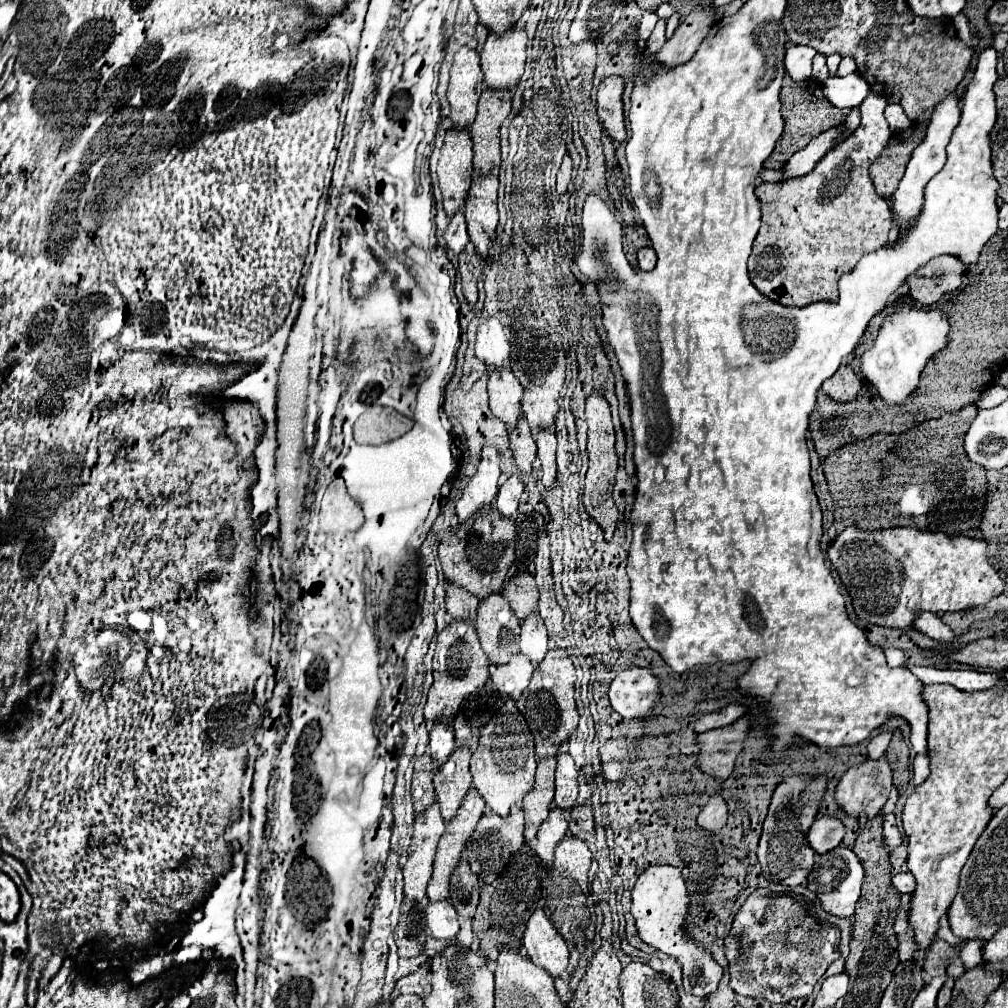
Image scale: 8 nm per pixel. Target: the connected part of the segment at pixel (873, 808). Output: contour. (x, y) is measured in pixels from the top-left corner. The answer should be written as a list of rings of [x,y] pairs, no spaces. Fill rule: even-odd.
[[[867,759],[841,777],[835,789],[835,801],[851,819],[859,819],[861,813],[865,819],[873,819],[889,799],[891,787],[887,759]]]

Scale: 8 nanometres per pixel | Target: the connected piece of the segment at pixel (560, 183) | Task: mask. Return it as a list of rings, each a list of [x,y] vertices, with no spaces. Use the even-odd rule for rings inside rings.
[[[569,155],[563,157],[563,163],[559,167],[559,173],[557,173],[557,193],[565,193],[569,183],[571,183],[571,169],[573,169],[573,161]]]

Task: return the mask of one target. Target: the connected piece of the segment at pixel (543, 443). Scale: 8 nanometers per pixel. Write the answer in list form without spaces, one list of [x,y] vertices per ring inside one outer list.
[[[545,427],[545,429],[537,431],[537,457],[541,459],[541,467],[543,467],[543,483],[545,483],[547,489],[553,487],[555,475],[557,475],[555,449],[557,449],[555,429],[553,429],[553,427]]]

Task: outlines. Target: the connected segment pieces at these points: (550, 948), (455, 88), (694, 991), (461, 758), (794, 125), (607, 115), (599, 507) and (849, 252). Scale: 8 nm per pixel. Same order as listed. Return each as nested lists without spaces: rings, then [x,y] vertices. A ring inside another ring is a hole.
[[[535,909],[535,913],[529,917],[525,935],[523,935],[523,947],[529,955],[529,959],[549,971],[549,975],[563,975],[569,961],[569,949],[565,939],[557,933],[549,917],[543,913],[543,909]]]
[[[461,47],[451,65],[447,101],[451,105],[451,121],[455,127],[467,127],[477,113],[477,101],[483,91],[483,71],[475,49]]]
[[[669,865],[647,867],[639,875],[633,887],[631,913],[635,917],[635,925],[641,941],[663,953],[673,955],[683,967],[683,989],[691,995],[707,997],[717,989],[717,983],[721,981],[723,971],[701,945],[685,937],[683,923],[685,923],[687,905],[689,905],[687,887],[685,887],[685,881],[681,879],[681,871],[677,871],[675,867],[669,867]]]
[[[457,747],[449,755],[449,759],[435,771],[433,785],[445,821],[449,821],[457,813],[457,807],[461,805],[465,793],[471,787],[469,759],[471,759],[469,747]]]
[[[785,75],[779,99],[781,99],[781,113],[783,113],[785,127],[783,127],[783,135],[777,141],[777,147],[773,149],[773,153],[765,161],[765,169],[781,169],[793,153],[797,153],[799,149],[803,149],[815,135],[821,135],[829,127],[835,127],[837,123],[843,123],[845,117],[847,117],[847,113],[849,113],[849,109],[837,109],[837,107],[833,107],[825,99],[821,83],[817,83],[813,79],[795,83],[789,75]]]
[[[611,75],[605,77],[597,91],[597,115],[603,125],[603,129],[609,133],[615,141],[625,141],[625,123],[623,123],[623,89],[625,89],[625,77],[623,75]]]
[[[595,391],[587,399],[587,423],[589,423],[589,439],[587,439],[587,453],[589,453],[589,469],[585,475],[585,489],[583,489],[583,505],[587,515],[603,529],[605,539],[611,543],[615,523],[617,523],[617,507],[611,499],[615,473],[617,473],[617,453],[615,453],[615,431],[611,423],[611,409],[609,403]]]
[[[883,95],[865,97],[861,103],[861,125],[841,141],[817,167],[801,179],[789,179],[783,183],[759,183],[755,197],[761,203],[761,229],[753,243],[749,257],[749,279],[759,293],[787,307],[805,307],[817,301],[837,301],[837,281],[843,273],[851,273],[857,261],[871,251],[877,251],[887,243],[891,229],[891,211],[885,199],[881,199],[869,179],[869,165],[883,151],[891,137],[891,129],[883,117],[887,101]]]

